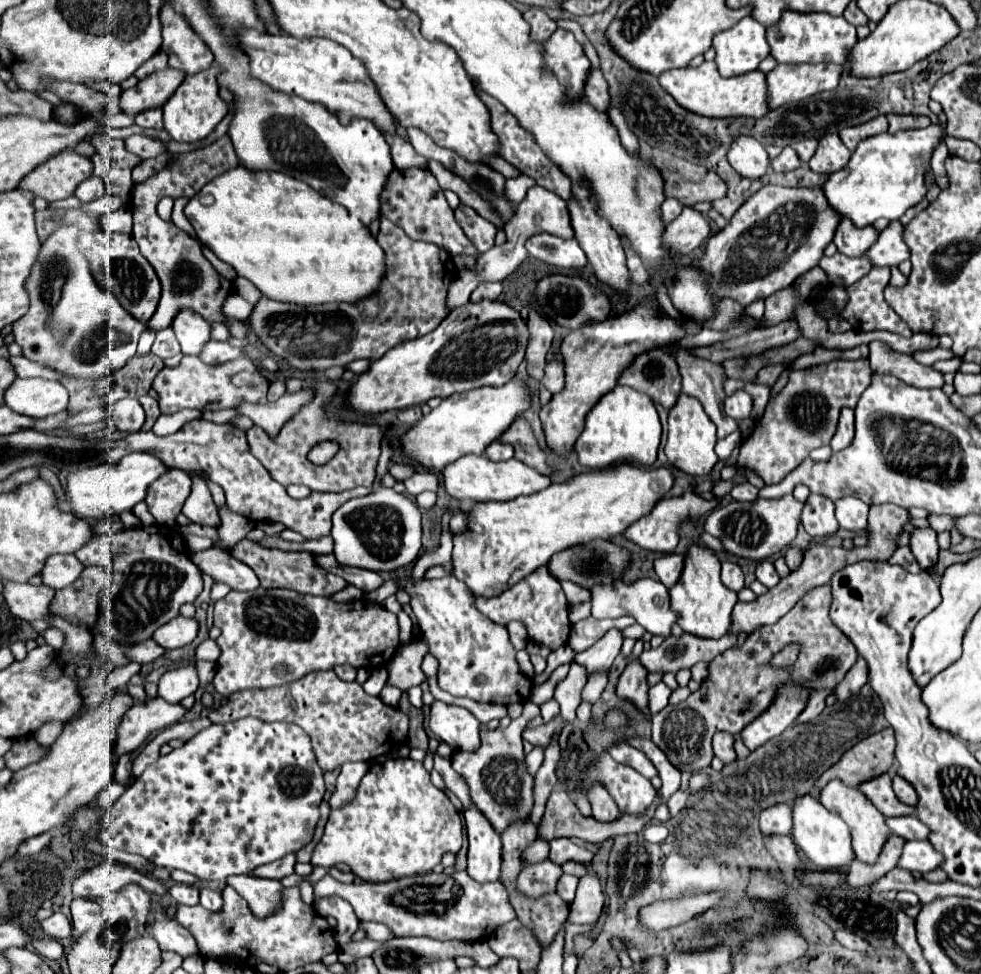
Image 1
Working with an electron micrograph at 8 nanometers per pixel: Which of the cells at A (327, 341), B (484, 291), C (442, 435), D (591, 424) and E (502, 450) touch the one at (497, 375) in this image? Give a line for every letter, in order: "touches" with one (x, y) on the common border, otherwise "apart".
A: touches (410, 339)
B: touches (483, 299)
C: touches (478, 387)
D: apart
E: apart

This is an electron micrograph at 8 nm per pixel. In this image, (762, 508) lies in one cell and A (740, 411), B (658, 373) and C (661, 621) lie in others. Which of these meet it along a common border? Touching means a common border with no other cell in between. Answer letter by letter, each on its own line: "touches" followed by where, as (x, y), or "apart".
A: apart
B: apart
C: apart

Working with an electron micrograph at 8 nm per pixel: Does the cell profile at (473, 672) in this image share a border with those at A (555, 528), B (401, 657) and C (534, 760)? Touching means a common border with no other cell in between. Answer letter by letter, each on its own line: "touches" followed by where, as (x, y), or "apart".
A: touches (463, 583)
B: touches (426, 644)
C: apart

